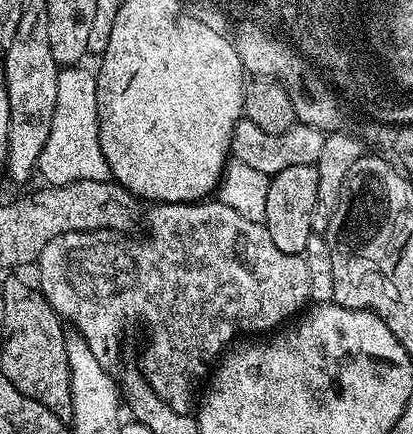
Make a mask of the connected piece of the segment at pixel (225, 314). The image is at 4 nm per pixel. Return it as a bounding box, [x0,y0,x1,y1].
[36,202,310,414]

